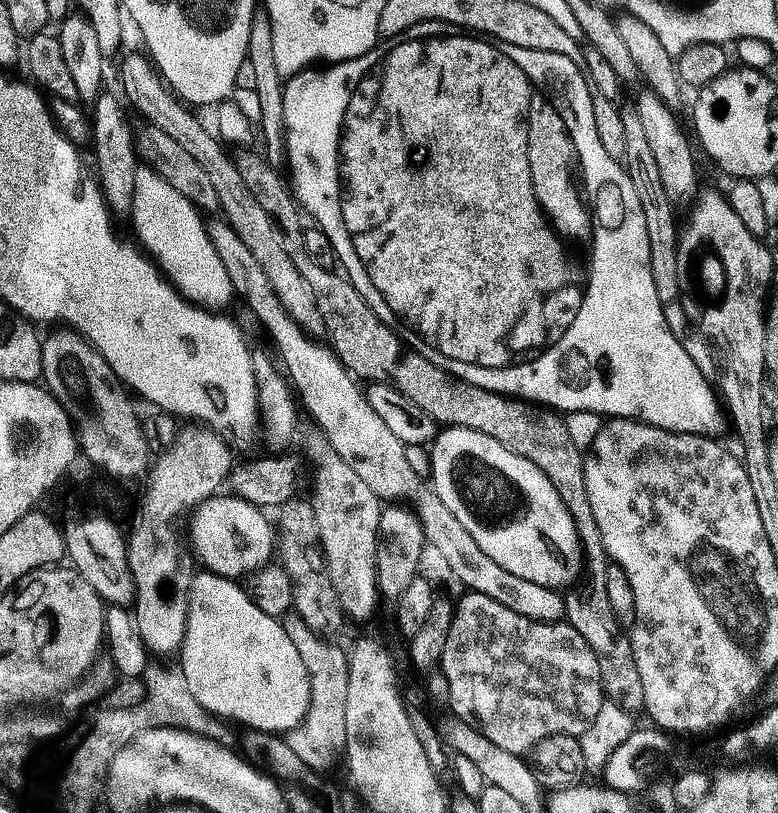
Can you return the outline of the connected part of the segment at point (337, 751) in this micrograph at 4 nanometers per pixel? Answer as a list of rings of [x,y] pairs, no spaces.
[[[289,615],[283,621],[283,626],[286,634],[290,634],[290,642],[294,642],[298,654],[302,654],[302,662],[306,665],[306,674],[310,678],[312,691],[308,716],[296,727],[295,732],[287,733],[287,744],[303,762],[306,762],[306,765],[310,766],[310,770],[328,774],[336,763],[341,763],[345,755],[348,658],[343,651],[340,653],[324,646],[325,643],[298,615]]]

